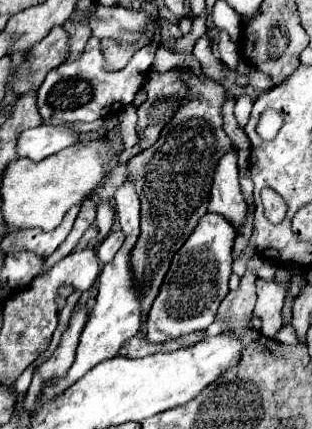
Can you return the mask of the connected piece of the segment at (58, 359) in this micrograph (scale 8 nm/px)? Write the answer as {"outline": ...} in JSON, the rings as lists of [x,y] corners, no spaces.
{"outline":[[[83,303],[83,305],[77,305],[77,307],[73,309],[73,315],[71,315],[71,319],[69,319],[67,329],[63,331],[63,337],[61,337],[57,349],[51,353],[51,357],[49,357],[47,361],[43,361],[43,363],[35,369],[33,381],[31,381],[29,391],[27,391],[27,397],[25,397],[25,407],[27,407],[29,411],[33,411],[35,401],[37,401],[37,397],[39,397],[43,385],[45,385],[49,379],[53,379],[53,377],[61,377],[61,375],[69,369],[69,365],[73,363],[73,359],[75,359],[75,349],[77,349],[77,345],[79,345],[79,335],[81,335],[83,327],[85,327],[85,321],[87,321],[87,305]]]}

